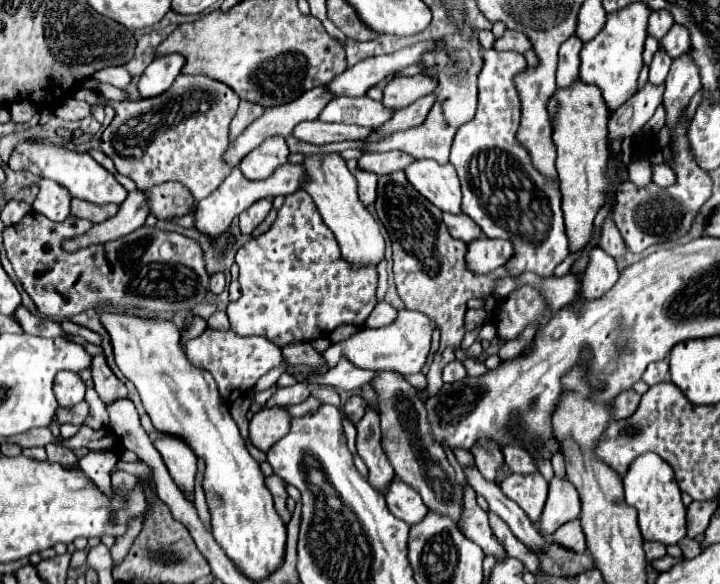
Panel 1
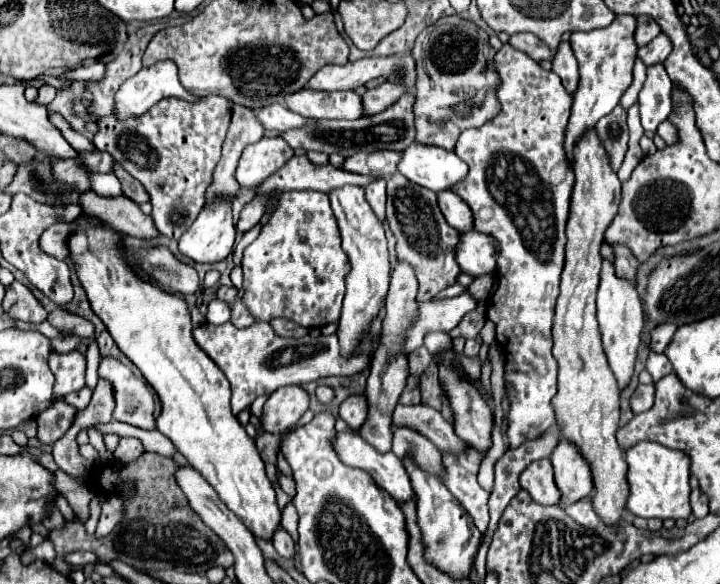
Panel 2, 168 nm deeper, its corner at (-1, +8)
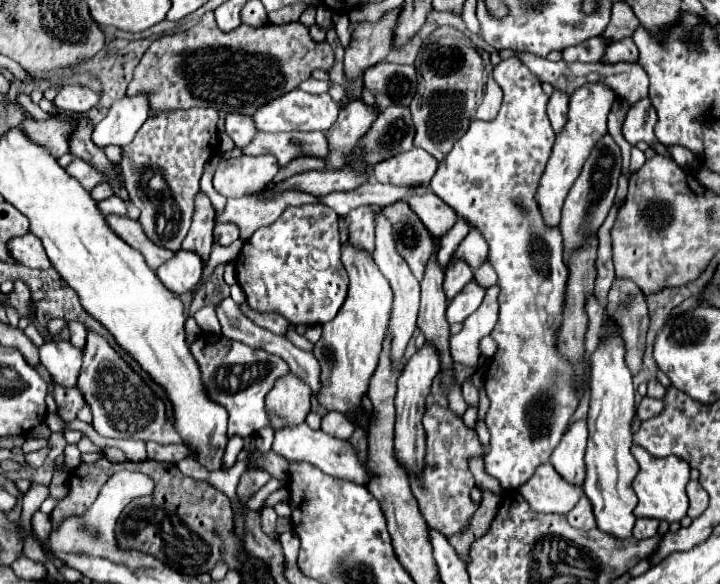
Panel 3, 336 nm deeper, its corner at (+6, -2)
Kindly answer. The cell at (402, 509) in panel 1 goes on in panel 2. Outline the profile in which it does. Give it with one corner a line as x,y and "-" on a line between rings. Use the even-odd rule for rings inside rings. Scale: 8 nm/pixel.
338,432
332,446
346,466
366,470
378,486
382,486
394,500
404,502
414,496
410,478
402,460
392,452
376,452
358,432

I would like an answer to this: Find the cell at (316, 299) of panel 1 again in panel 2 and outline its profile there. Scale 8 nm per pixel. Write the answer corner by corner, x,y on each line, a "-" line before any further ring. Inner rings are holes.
304,190
282,194
270,220
262,226
260,236
244,250
244,302
258,322
270,322
272,318
288,318
304,328
320,328
336,322
344,298
344,278
348,274
348,258
340,248
340,232
336,230
336,218
326,194

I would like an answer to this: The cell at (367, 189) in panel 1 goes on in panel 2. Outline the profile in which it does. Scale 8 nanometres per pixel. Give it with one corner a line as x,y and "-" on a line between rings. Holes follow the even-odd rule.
380,178
380,180
372,182
364,192
366,192
366,200
372,206
372,210
376,212
378,220
384,222
386,220
386,182

